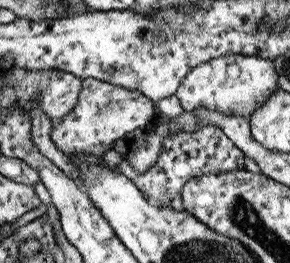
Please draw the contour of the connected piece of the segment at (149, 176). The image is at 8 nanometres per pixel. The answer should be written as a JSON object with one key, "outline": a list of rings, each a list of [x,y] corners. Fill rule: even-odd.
{"outline":[[[203,126],[192,133],[180,132],[170,135],[161,142],[161,151],[155,163],[147,168],[148,172],[136,174],[129,162],[124,159],[116,168],[128,181],[134,183],[138,190],[148,199],[152,199],[161,206],[170,206],[172,200],[180,200],[183,184],[192,176],[206,176],[208,172],[236,172],[243,169],[243,152],[224,136],[223,130],[217,126]]]}

